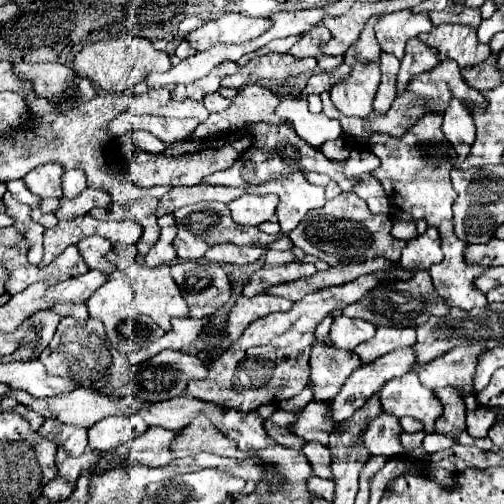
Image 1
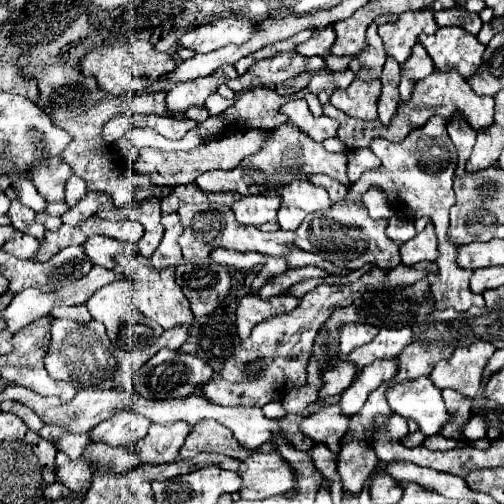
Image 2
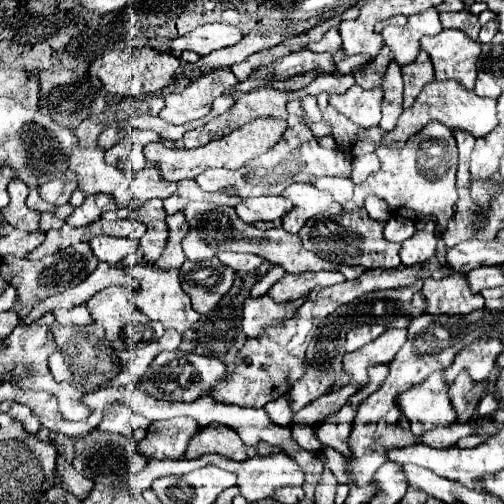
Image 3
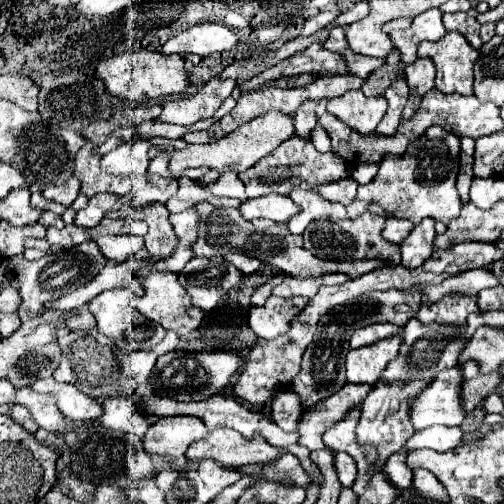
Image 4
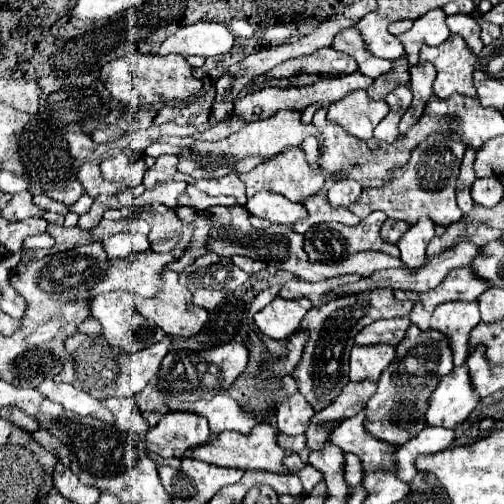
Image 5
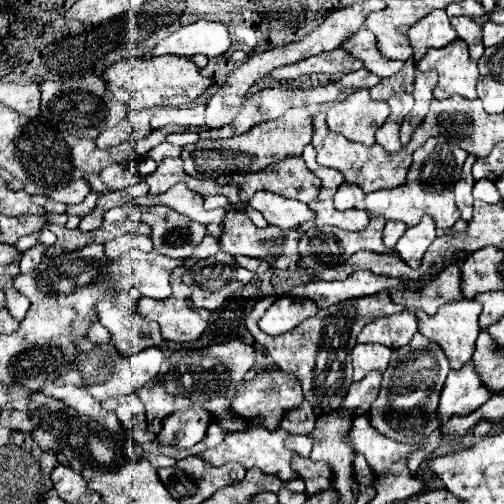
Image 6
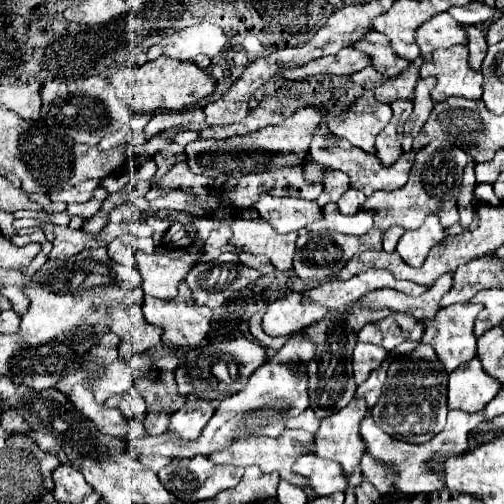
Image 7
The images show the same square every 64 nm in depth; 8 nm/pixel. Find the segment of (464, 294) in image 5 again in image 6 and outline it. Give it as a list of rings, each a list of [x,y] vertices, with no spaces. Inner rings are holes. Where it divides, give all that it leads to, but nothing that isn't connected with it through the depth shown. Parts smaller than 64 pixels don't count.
[[[460,264],[448,266],[440,272],[440,276],[428,284],[428,288],[422,288],[420,292],[408,292],[406,296],[394,296],[390,294],[394,304],[404,304],[406,308],[420,308],[428,316],[436,314],[436,310],[446,302],[458,302],[462,300],[460,292]]]

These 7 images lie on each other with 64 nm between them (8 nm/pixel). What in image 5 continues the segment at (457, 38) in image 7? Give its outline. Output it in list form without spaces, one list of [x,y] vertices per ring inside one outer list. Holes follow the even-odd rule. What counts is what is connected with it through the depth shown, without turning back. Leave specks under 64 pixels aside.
[[[432,10],[432,12],[426,12],[422,18],[414,20],[414,28],[400,34],[398,38],[406,48],[410,66],[414,66],[414,64],[418,64],[422,44],[428,44],[428,46],[442,44],[444,40],[448,40],[450,34],[452,32],[446,26],[444,10]]]

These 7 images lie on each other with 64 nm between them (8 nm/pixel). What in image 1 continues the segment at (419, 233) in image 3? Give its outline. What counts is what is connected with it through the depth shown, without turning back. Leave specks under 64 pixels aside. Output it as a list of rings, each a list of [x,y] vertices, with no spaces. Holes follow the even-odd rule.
[[[430,226],[424,234],[416,236],[416,240],[406,242],[406,246],[402,248],[402,258],[400,258],[400,266],[404,266],[406,270],[414,268],[414,266],[422,266],[422,268],[430,268],[432,264],[442,260],[442,250],[440,250],[440,236],[438,230],[434,226]]]

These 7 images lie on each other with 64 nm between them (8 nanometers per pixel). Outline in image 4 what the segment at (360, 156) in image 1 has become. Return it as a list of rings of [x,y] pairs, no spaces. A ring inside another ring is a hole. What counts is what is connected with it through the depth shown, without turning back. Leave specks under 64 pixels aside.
[[[366,164],[366,166],[358,166],[358,168],[352,172],[352,176],[354,176],[354,180],[356,180],[358,184],[368,184],[368,182],[372,182],[372,178],[376,176],[376,172],[378,172],[378,166],[376,166],[376,164]]]

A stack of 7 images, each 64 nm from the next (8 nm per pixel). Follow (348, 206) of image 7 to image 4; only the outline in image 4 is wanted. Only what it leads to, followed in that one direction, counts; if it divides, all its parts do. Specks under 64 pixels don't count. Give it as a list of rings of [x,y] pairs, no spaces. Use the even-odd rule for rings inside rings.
[[[346,178],[346,180],[334,182],[334,184],[322,186],[320,194],[330,202],[340,202],[340,204],[348,206],[356,196],[356,188],[358,188],[358,182],[354,178]]]

